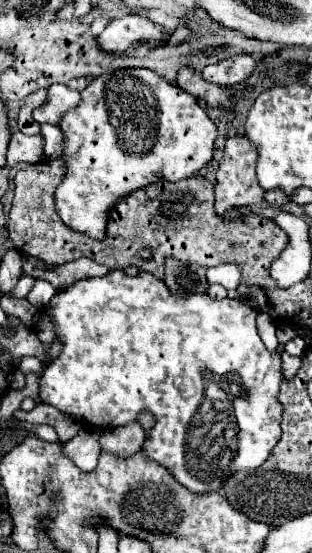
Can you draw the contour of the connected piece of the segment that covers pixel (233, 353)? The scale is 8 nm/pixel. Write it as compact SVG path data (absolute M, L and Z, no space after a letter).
M112 270L102 278L82 278L74 286L70 286L64 292L58 292L50 306L48 312L56 324L58 338L64 342L62 354L46 366L44 376L40 380L40 400L44 404L50 404L58 408L62 414L72 416L80 420L84 426L90 424L94 430L112 430L118 426L126 426L132 422L138 422L138 416L148 410L154 414L154 426L146 432L144 444L142 444L142 454L160 466L168 468L168 472L180 482L186 490L192 490L192 494L210 494L212 490L222 490L224 478L228 474L240 472L240 470L256 470L268 456L272 454L274 446L280 440L280 422L282 422L282 408L278 400L280 384L282 384L282 358L278 352L270 352L256 328L256 310L246 306L240 300L224 298L224 300L212 300L208 294L194 294L190 298L176 298L170 294L166 284L158 280L156 276L148 272L138 272L136 276L128 276L124 270Z

